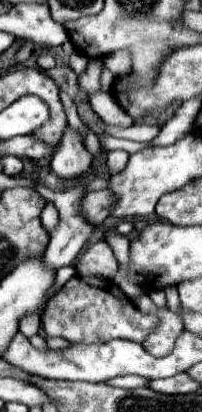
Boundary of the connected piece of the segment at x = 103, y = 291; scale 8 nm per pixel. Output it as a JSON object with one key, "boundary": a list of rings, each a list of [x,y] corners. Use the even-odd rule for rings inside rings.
{"boundary":[[[72,276],[62,290],[48,302],[42,324],[48,336],[60,336],[68,342],[108,342],[114,338],[124,338],[132,342],[142,342],[158,326],[158,318],[152,314],[140,312],[124,292],[106,278],[88,278]]]}

